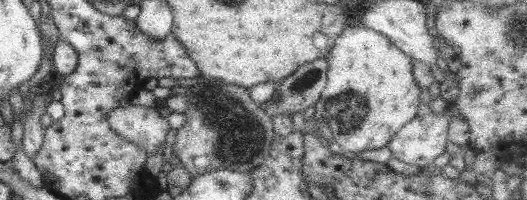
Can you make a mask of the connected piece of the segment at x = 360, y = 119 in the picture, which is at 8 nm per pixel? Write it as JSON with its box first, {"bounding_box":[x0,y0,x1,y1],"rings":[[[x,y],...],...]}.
{"bounding_box":[306,24,421,154],"rings":[[[362,24],[343,30],[328,54],[329,69],[321,97],[315,103],[314,118],[306,122],[308,130],[319,129],[322,141],[337,142],[343,150],[360,154],[389,145],[391,137],[417,117],[421,88],[413,73],[413,59],[400,51],[388,38],[373,28]]]}

